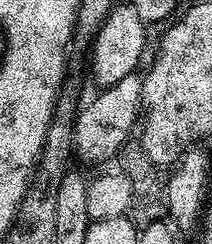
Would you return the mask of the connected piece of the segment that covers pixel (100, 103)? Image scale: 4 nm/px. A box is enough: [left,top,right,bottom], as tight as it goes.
[73,72,143,165]

